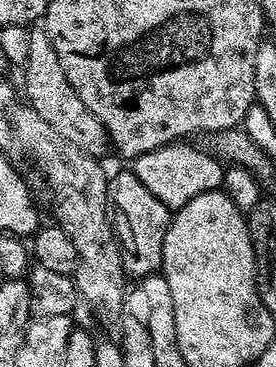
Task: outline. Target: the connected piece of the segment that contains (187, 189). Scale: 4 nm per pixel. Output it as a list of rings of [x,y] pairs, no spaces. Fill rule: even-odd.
[[[176,141],[166,143],[152,151],[141,153],[133,160],[133,170],[137,181],[161,201],[168,209],[178,209],[189,205],[193,197],[201,197],[201,193],[218,191],[223,185],[224,164],[216,159],[210,150],[202,151],[199,147],[190,147],[190,142]]]

